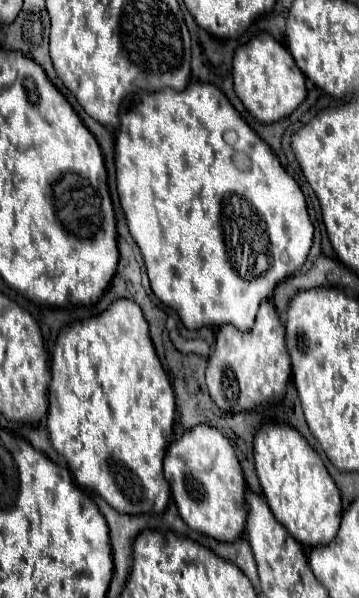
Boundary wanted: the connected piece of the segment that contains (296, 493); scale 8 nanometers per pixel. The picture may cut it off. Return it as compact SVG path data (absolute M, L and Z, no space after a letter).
M267 422L253 438L255 470L275 518L305 546L329 544L341 524L341 494L305 436L287 422Z

